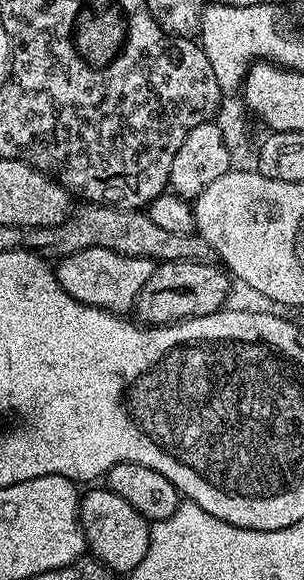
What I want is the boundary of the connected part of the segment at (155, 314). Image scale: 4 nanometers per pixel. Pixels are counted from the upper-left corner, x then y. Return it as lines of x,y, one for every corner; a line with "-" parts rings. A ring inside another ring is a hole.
162,262
155,265
151,280
143,284
137,297
135,314
146,326
169,326
188,318
214,314
229,298
231,278
213,262
-
141,317
141,318
140,318

